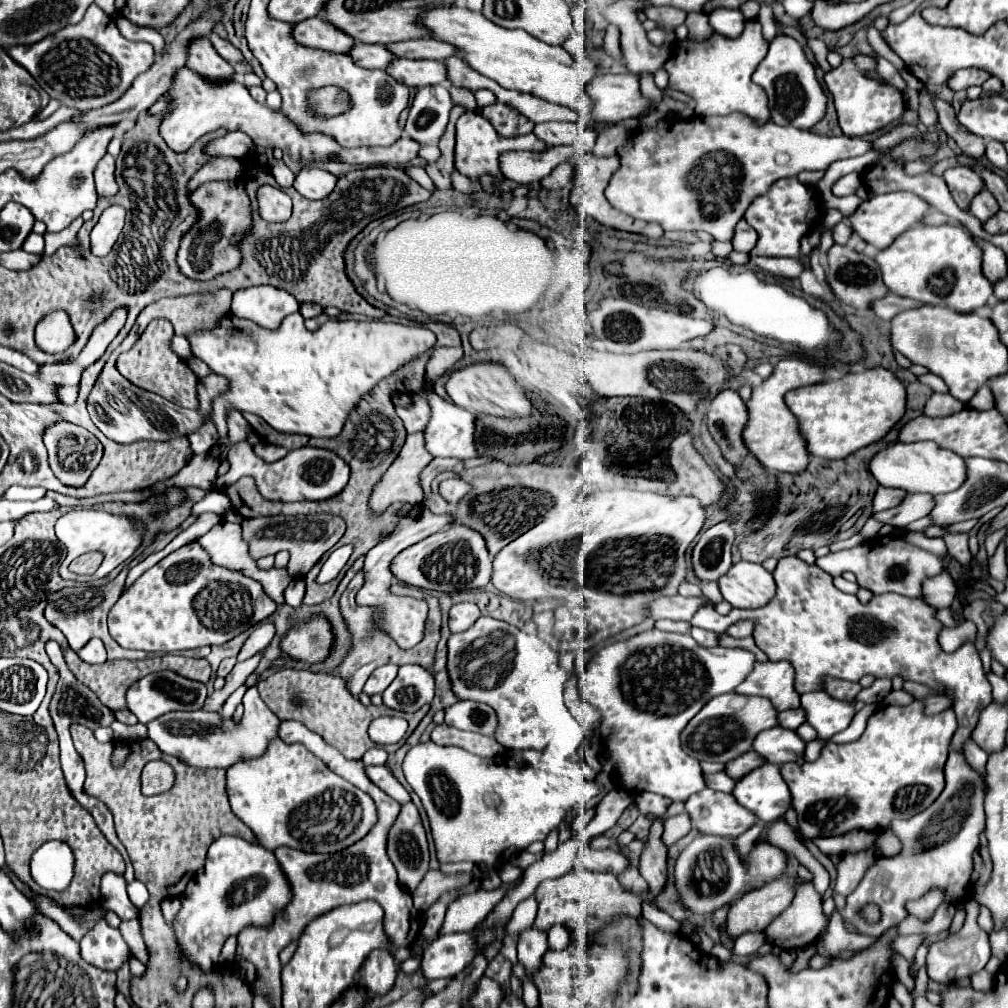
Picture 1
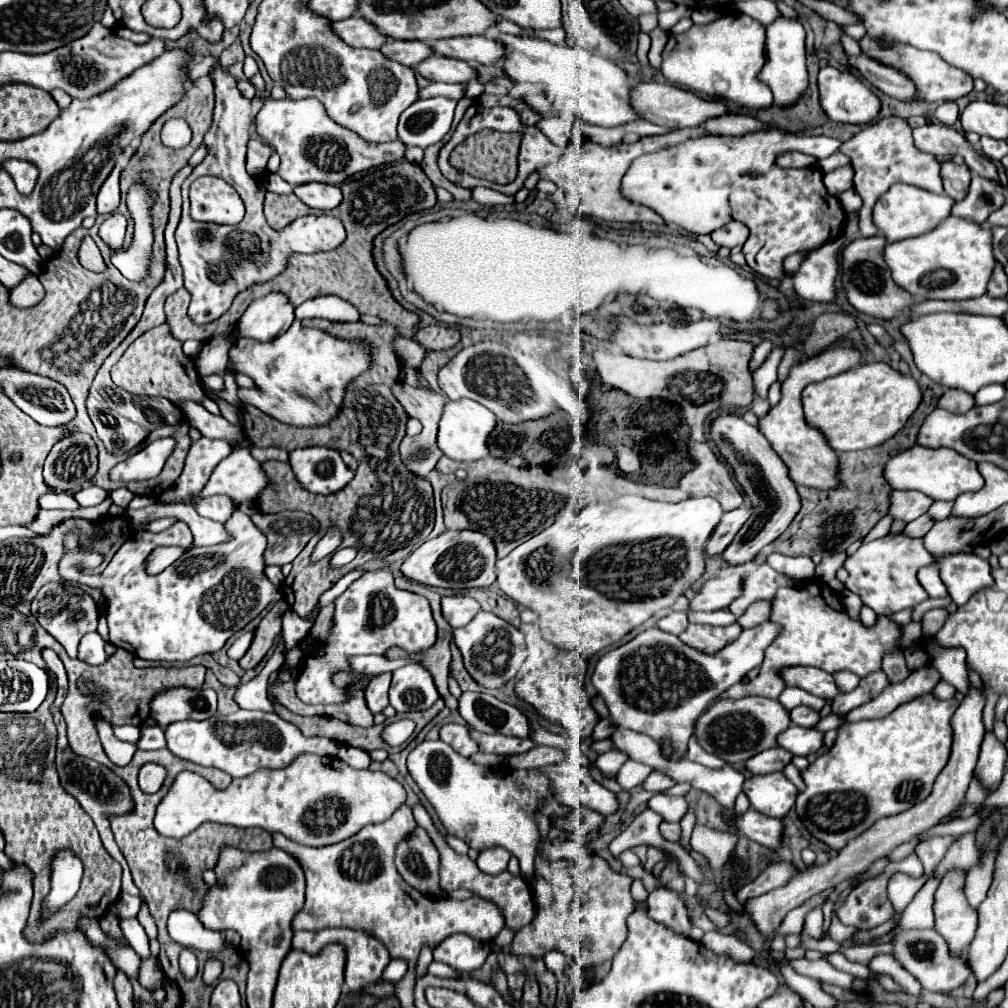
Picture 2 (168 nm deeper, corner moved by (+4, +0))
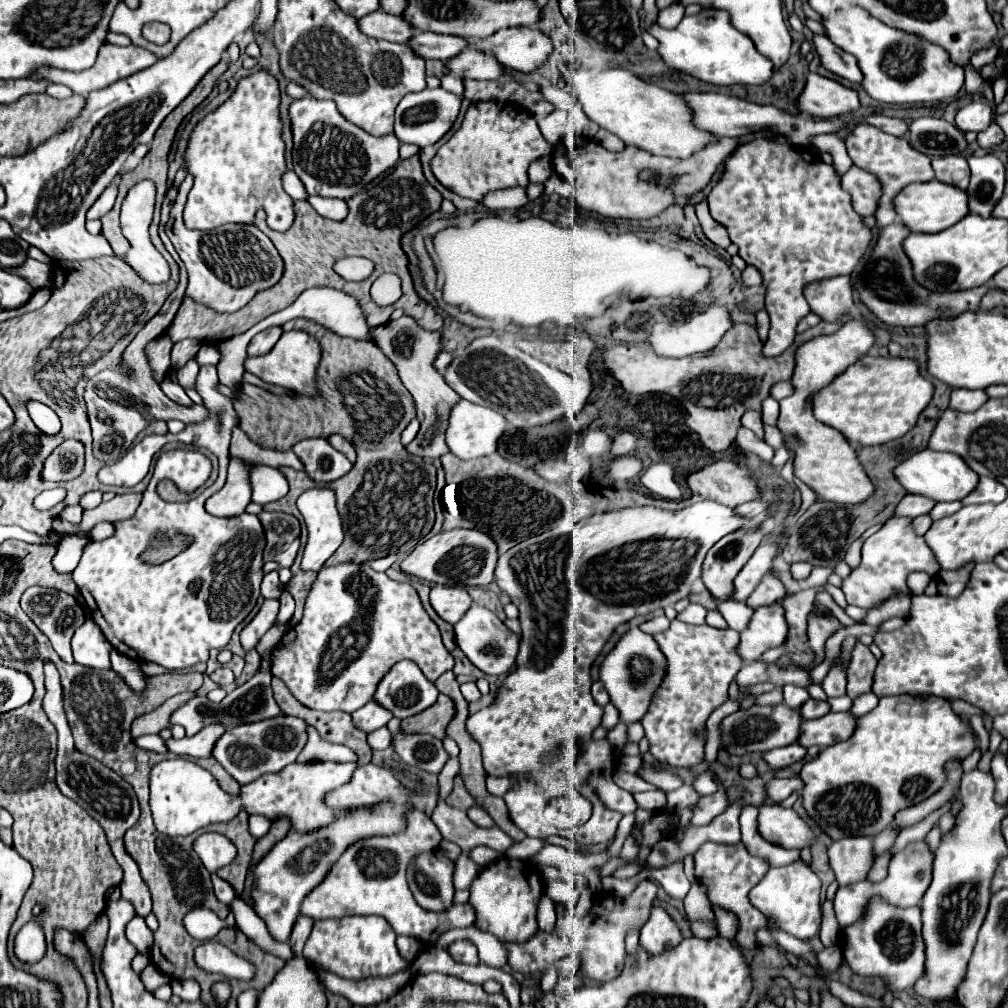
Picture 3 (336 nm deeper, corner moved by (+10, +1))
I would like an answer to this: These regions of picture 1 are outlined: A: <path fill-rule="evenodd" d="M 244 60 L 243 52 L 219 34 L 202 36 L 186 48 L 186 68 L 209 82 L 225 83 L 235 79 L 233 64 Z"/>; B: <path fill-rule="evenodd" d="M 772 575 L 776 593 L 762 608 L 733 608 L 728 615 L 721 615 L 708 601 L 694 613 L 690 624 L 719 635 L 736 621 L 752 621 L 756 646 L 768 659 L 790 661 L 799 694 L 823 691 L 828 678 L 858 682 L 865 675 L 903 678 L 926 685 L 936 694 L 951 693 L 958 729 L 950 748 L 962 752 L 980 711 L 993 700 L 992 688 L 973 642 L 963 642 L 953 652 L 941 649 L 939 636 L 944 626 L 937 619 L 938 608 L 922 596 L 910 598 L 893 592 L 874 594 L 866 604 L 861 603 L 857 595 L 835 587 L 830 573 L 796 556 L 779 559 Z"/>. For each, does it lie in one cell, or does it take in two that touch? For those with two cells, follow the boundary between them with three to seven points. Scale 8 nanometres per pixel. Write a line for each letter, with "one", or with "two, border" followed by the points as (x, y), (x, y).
A: two, border (209, 37), (212, 46), (232, 65)
B: one

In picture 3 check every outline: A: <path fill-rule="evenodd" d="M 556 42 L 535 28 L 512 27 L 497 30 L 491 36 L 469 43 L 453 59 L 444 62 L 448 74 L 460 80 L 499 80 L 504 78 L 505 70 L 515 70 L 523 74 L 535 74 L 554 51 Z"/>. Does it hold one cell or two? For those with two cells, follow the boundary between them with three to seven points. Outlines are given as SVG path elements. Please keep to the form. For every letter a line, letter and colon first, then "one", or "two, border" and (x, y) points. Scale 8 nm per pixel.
A: two, border (468, 48), (488, 53), (505, 69)

